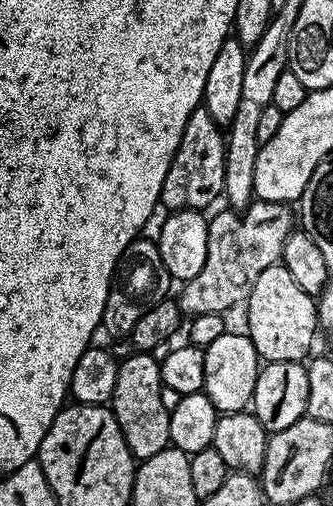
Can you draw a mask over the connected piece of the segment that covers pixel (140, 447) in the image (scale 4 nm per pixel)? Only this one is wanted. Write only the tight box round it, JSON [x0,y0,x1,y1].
[111,353,170,462]

